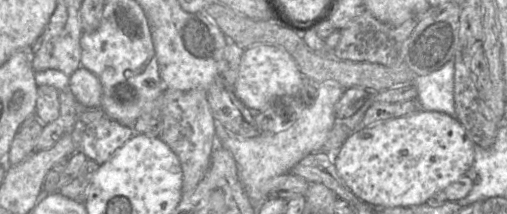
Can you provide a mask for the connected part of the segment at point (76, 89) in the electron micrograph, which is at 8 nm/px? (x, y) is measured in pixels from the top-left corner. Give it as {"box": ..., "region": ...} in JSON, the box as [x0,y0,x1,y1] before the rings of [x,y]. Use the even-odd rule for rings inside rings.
{"box":[68,66,102,109],"region":[[[80,66],[69,76],[68,88],[86,109],[101,109],[102,85],[86,68]]]}

